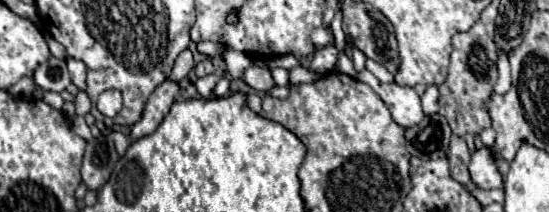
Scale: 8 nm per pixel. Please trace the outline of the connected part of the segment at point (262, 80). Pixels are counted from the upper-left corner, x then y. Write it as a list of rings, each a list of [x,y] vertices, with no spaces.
[[[252,65],[250,69],[244,71],[242,79],[256,91],[270,91],[274,87],[274,79],[272,79],[272,73],[268,67]]]

